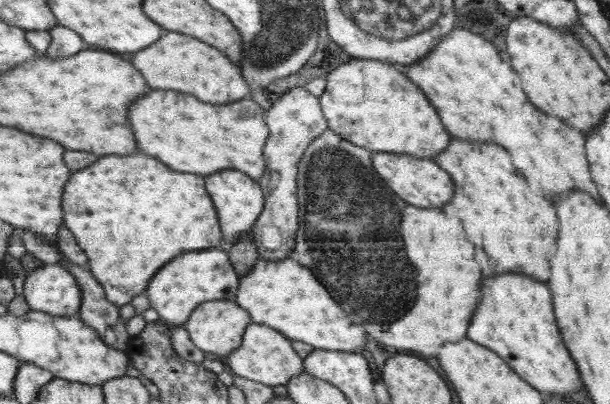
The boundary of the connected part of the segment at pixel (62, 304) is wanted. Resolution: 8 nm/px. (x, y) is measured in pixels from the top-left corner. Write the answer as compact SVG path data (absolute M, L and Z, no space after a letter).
M44 264L27 279L25 293L31 310L54 316L78 316L83 294L75 274L61 264Z

